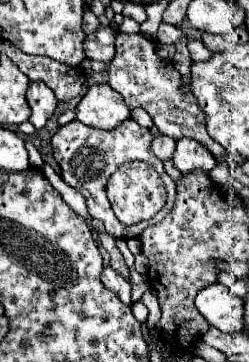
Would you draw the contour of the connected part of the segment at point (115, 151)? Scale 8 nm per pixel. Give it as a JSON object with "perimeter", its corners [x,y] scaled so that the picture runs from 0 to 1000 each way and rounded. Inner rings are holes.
{"perimeter":[[[297,331],[297,337],[249,348],[209,376],[209,425],[217,425],[217,442],[241,453],[249,497],[345,547],[345,569],[353,569],[361,597],[410,608],[426,641],[458,657],[546,657],[586,624],[651,613],[659,591],[675,591],[691,564],[699,564],[699,547],[707,547],[699,497],[659,475],[651,448],[610,425],[602,392],[610,392],[610,365],[570,354],[538,331],[498,331],[466,359],[394,359],[394,354],[361,354],[329,337],[313,337],[313,331]],[[530,442],[594,448],[594,453],[618,459],[618,470],[635,470],[635,481],[643,481],[643,492],[667,514],[667,564],[659,564],[659,580],[643,580],[643,591],[610,597],[594,613],[554,613],[554,619],[506,624],[458,597],[450,575],[442,575],[442,558],[426,547],[426,503],[474,470],[474,459],[490,459],[506,448],[530,448]]]}

